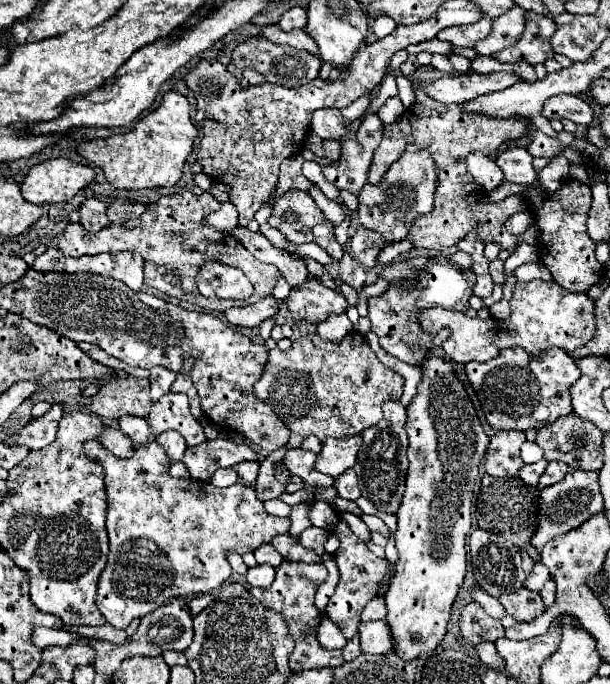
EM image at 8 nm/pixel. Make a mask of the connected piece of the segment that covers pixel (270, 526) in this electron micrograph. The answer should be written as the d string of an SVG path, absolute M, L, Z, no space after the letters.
M97 439L85 441L83 451L105 471L109 561L99 577L97 607L107 623L117 629L125 629L135 617L145 617L171 599L213 593L231 577L227 553L253 553L263 543L271 543L273 537L289 533L291 521L287 517L269 515L251 485L235 483L227 489L217 489L211 483L169 477L165 451L157 441L139 445L129 459L115 457Z

